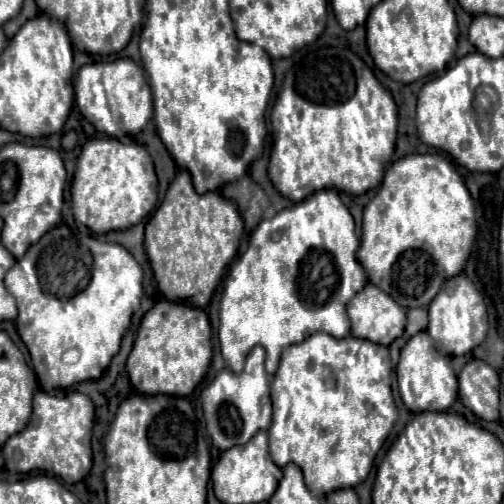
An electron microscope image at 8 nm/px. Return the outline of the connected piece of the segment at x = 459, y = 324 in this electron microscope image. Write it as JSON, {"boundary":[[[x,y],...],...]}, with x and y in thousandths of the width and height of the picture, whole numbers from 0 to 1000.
{"boundary":[[[909,544],[901,552],[893,552],[877,567],[873,583],[853,599],[849,663],[861,671],[861,679],[869,683],[869,690],[881,702],[921,706],[921,702],[937,698],[937,690],[956,683],[956,675],[964,671],[964,655],[968,655],[968,647],[964,647],[964,607],[960,607],[960,595],[956,595],[952,579],[937,563],[937,556],[929,556],[921,544]]]}

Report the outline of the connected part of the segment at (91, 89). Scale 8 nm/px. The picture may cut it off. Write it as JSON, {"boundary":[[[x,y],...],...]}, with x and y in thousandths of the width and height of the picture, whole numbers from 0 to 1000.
{"boundary":[[[238,115],[226,123],[187,123],[163,131],[151,159],[151,210],[163,230],[194,258],[214,270],[238,274],[242,266],[274,266],[302,238],[302,183],[290,163],[286,135],[258,115]]]}

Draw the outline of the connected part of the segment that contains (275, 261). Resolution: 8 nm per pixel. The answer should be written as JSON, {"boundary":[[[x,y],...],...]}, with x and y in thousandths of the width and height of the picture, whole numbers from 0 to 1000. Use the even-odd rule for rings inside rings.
{"boundary":[[[663,373],[631,377],[619,393],[563,413],[508,448],[496,468],[492,496],[456,532],[437,595],[437,692],[460,738],[476,738],[484,730],[484,710],[504,687],[520,687],[528,694],[528,738],[544,746],[556,722],[556,702],[571,687],[611,671],[611,663],[647,659],[663,671],[694,663],[687,603],[698,583],[726,567],[722,532],[706,520],[714,476],[702,456],[702,433]]]}

